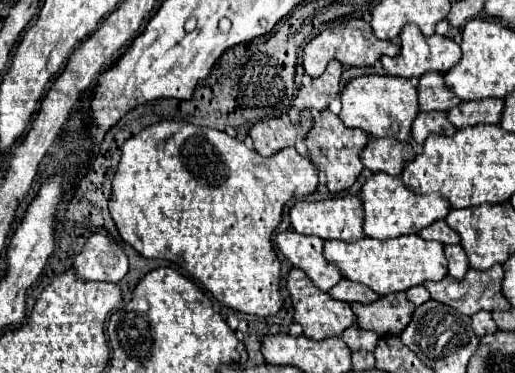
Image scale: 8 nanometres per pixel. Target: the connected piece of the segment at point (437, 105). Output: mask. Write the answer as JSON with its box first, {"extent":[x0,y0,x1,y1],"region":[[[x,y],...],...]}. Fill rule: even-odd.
{"extent":[418,72,462,110],"region":[[[426,72],[418,82],[418,100],[422,110],[452,110],[462,100],[456,98],[446,86],[440,72]]]}

